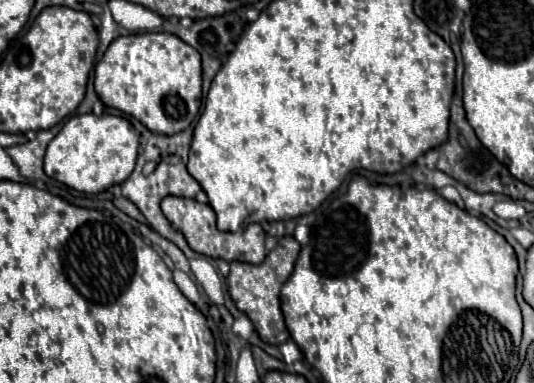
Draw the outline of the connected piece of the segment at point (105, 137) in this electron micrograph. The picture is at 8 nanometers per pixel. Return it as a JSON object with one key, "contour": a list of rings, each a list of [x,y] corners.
{"contour":[[[76,114],[54,136],[46,150],[44,172],[84,194],[98,194],[112,184],[122,184],[134,170],[138,156],[138,132],[134,126],[114,114]]]}

